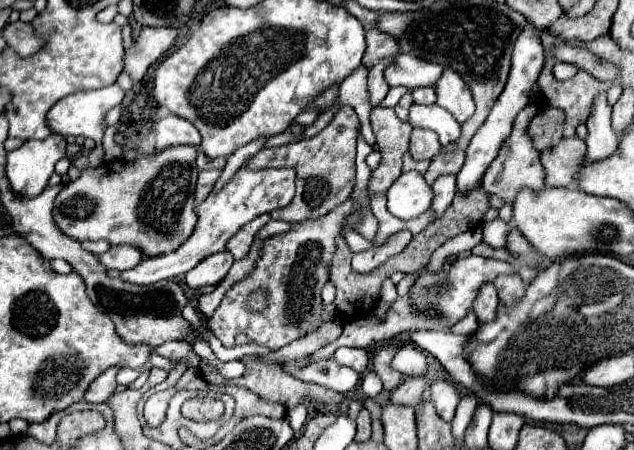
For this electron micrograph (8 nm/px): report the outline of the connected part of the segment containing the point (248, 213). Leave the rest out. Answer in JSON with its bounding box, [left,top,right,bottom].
[121,168,295,286]

